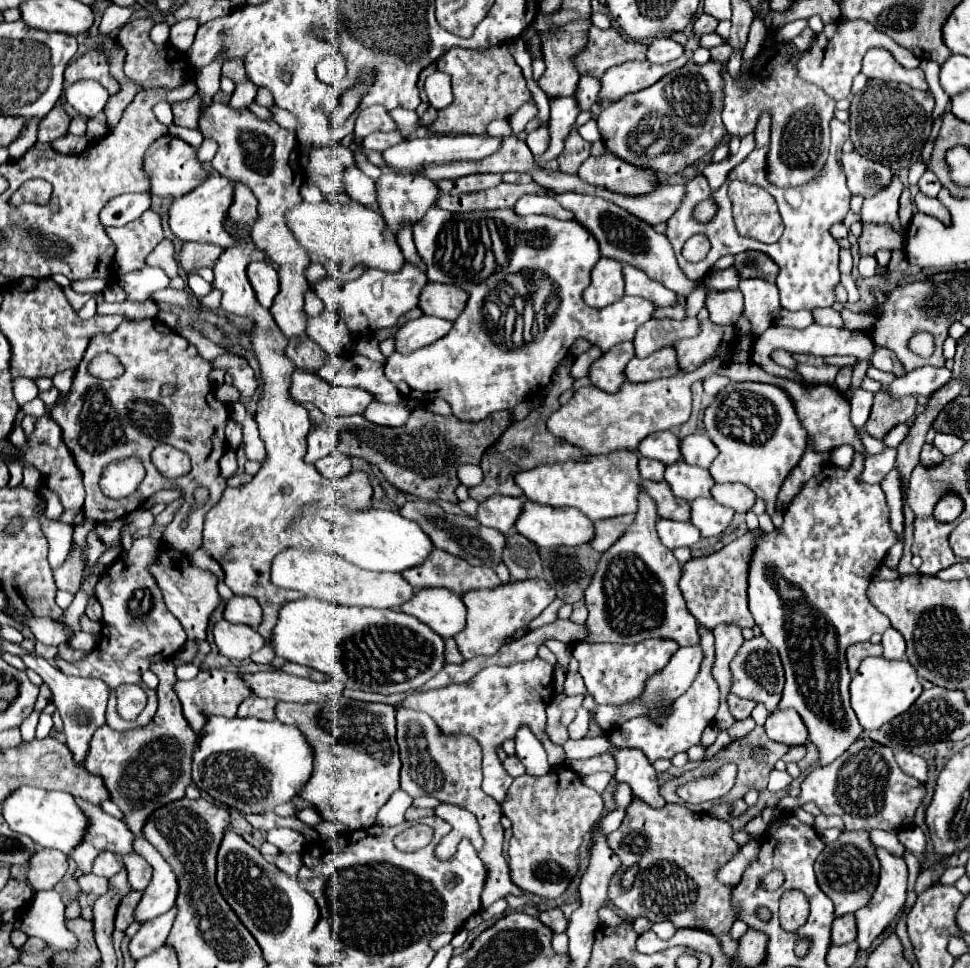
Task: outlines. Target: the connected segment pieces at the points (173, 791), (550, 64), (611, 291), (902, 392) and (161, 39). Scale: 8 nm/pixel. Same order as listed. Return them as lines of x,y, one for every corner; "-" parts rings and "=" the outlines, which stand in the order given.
155,662
151,664
151,672
159,678
159,708
155,718
149,726
131,732
113,732
107,724
97,728
85,762
91,774
103,778
111,800
123,812
123,822
137,838
143,838
143,826
157,808
185,796
185,788
191,784
191,754
197,740
197,734
185,722
177,694
173,694
173,682
177,680
175,662
=
591,20
571,22
563,28
551,30
543,38
545,74
539,80
541,90
551,96
571,96
579,82
579,72
573,66
573,54
583,50
=
601,258
591,272
591,284
583,292
583,300
591,308
605,308
623,296
623,264
=
921,366
913,372
909,372
907,376
897,378
891,386
887,386
887,390
895,398
911,396
911,394
929,396
929,394
933,394
933,390
945,386
945,382
949,382
949,378
951,378
951,370
947,370
945,366
941,366
941,368
=
159,22
151,28
151,40
155,44
167,44
169,40
169,26
165,22

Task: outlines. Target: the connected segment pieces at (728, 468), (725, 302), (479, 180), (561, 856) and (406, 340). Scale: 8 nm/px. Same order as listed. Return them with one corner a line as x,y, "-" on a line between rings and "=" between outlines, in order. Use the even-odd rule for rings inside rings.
731,382
715,396
713,404
705,408
703,426
719,454
709,466
709,474
717,484
739,482
749,486
759,498
775,508
775,496
801,460
807,434
797,420
795,402
785,390
763,382
=
709,290
705,298
705,308
709,310
709,320
713,324
735,324
743,310
743,298
739,290
=
469,174
459,180
455,180
455,188
459,192
479,192
493,188
501,182
501,174
=
567,764
551,768
545,776
523,774
513,780
503,814
513,822
509,846
509,876
523,892
557,898
569,886
579,864
579,844
603,810
601,796
583,784
=
419,316
403,324
395,334
395,350
399,354
411,354
435,340
443,338
451,330
453,322
441,320
437,316

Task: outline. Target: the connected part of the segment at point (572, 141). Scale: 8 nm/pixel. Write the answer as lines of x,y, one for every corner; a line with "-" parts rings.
571,132
565,140
563,154
559,154
559,170
567,174
575,174
579,166
591,156
591,144
579,136
579,132

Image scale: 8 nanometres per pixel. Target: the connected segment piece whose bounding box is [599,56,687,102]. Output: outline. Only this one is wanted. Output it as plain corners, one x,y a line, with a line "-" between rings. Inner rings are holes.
681,56
679,60
673,60
669,64
651,64
651,62
625,62
619,66
609,68
601,76
601,90
599,90
599,102
617,102
619,98
639,92
643,88
649,88
657,80
661,80
665,74
681,68
687,64
687,58

